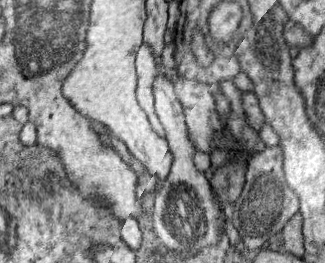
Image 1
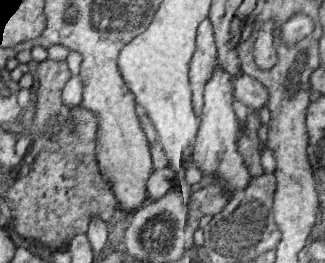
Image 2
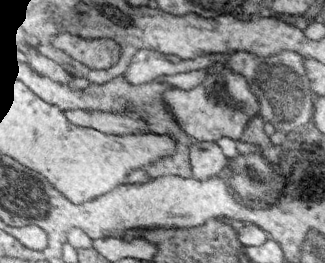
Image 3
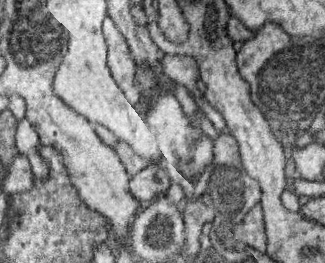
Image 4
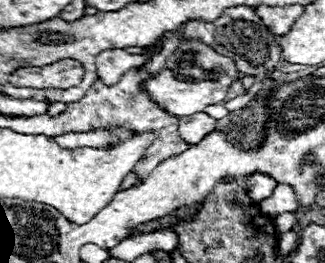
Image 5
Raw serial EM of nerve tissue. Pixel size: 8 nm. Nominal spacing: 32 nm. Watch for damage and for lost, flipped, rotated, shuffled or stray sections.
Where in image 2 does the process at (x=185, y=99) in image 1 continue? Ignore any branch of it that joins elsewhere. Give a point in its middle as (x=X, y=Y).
(x=248, y=91)

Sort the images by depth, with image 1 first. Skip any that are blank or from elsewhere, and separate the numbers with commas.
1, 2, 4, 3, 5

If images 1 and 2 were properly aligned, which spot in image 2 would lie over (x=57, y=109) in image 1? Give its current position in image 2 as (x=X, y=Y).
(x=108, y=71)

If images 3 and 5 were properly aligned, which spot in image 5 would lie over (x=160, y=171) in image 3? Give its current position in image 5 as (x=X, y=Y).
(x=153, y=163)

